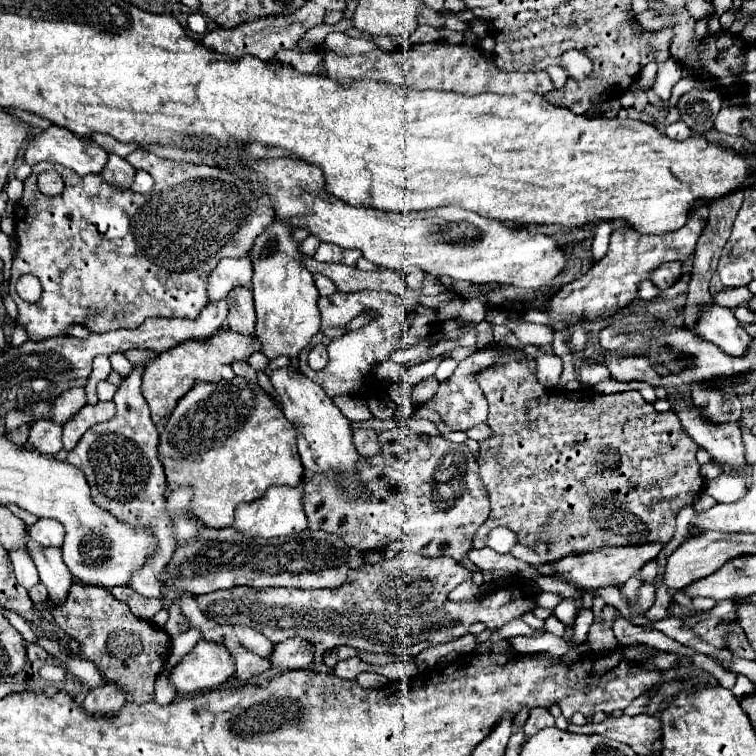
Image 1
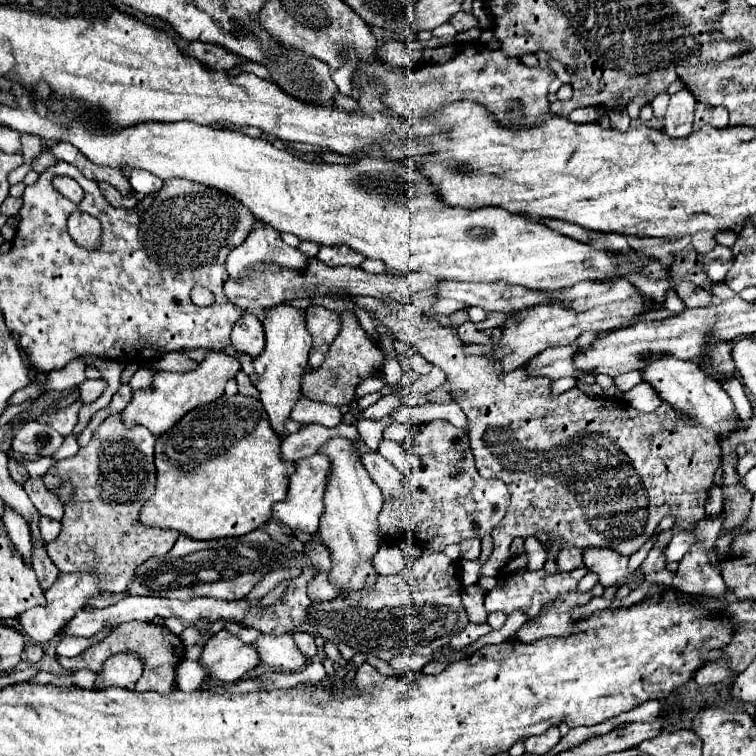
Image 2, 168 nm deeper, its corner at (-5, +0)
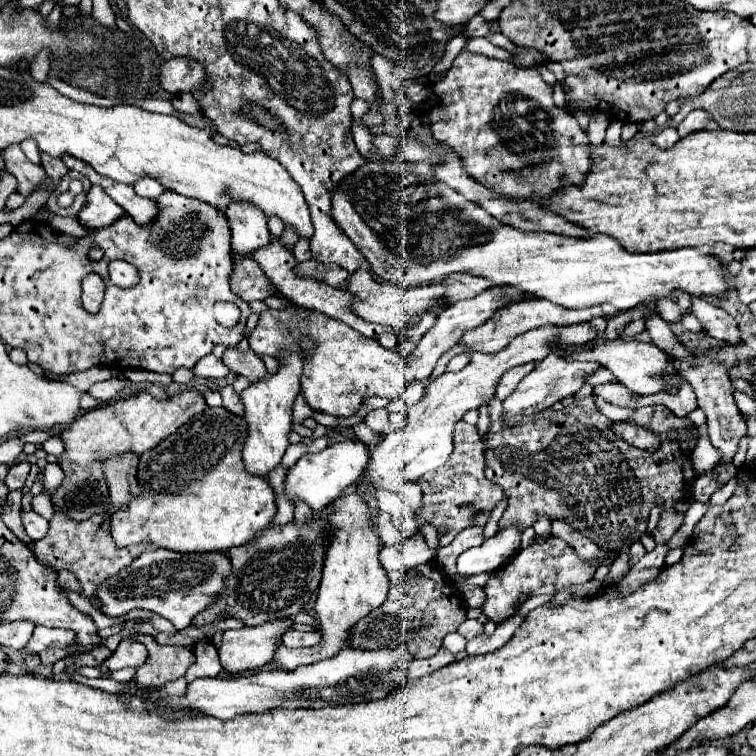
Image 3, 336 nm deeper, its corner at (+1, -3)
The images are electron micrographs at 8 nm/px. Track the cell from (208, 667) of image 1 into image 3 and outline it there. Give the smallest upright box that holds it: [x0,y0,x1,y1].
[218,620,292,674]

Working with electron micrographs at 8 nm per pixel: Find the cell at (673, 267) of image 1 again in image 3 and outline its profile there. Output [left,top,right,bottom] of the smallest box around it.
[690,296,742,344]

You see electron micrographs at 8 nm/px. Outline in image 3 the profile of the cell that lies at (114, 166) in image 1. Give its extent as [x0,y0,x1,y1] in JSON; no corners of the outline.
[78,186,124,230]

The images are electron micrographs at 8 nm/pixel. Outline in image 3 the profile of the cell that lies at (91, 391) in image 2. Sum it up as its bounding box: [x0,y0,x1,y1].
[88,378,128,402]

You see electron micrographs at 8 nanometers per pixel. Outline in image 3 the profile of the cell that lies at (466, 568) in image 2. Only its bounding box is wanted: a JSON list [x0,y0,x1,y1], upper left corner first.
[458,526,520,580]

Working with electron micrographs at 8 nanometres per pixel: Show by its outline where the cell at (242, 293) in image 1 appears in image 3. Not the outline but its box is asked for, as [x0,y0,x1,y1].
[222,346,266,382]

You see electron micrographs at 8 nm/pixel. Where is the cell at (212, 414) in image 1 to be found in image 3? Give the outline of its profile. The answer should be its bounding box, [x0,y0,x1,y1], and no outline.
[112,406,276,552]

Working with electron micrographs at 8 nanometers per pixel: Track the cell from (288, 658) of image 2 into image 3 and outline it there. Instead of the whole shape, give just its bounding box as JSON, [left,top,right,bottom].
[274,486,388,670]

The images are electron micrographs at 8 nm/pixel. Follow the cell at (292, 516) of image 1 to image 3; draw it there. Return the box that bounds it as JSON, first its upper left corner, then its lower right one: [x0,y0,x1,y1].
[284,440,368,514]

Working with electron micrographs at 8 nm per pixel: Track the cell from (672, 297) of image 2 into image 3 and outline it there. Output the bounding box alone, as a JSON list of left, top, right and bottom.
[680,314,704,334]

